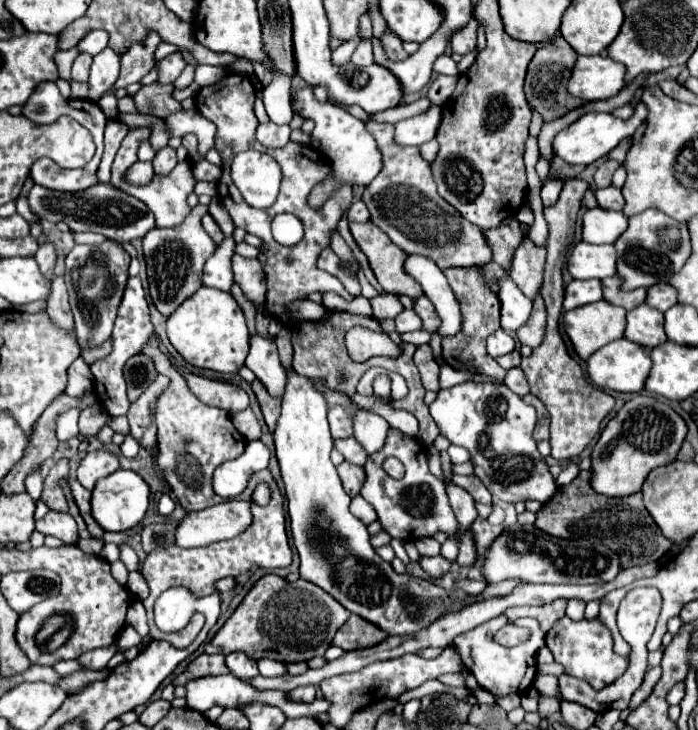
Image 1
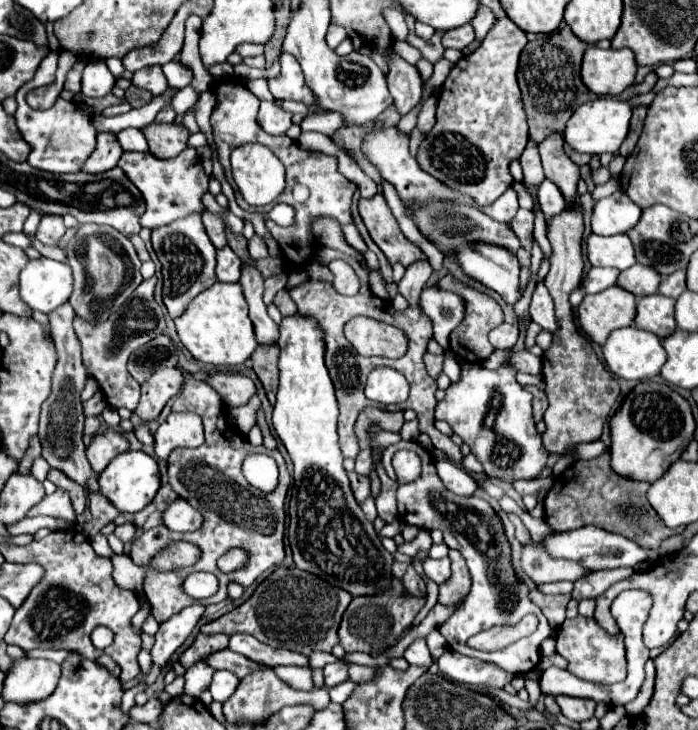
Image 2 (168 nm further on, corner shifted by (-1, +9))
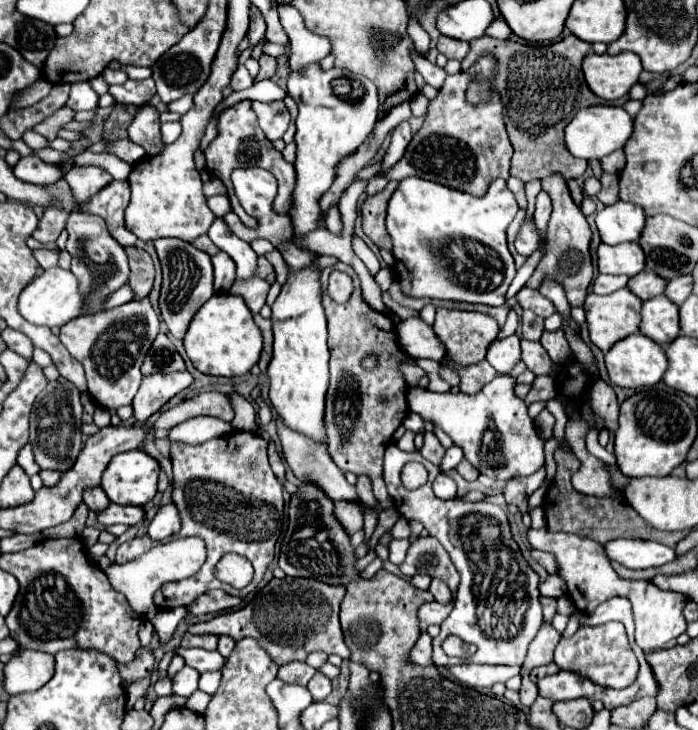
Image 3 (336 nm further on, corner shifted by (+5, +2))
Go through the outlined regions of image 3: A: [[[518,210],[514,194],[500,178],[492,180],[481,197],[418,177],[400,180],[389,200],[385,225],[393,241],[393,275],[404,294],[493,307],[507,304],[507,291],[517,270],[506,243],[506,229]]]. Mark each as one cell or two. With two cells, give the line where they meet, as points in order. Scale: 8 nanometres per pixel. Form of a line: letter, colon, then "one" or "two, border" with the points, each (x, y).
A: one

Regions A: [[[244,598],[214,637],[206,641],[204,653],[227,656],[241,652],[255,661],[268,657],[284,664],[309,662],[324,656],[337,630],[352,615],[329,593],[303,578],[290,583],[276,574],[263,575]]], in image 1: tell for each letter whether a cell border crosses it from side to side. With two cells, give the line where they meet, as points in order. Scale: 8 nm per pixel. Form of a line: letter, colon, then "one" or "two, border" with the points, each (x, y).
A: one

